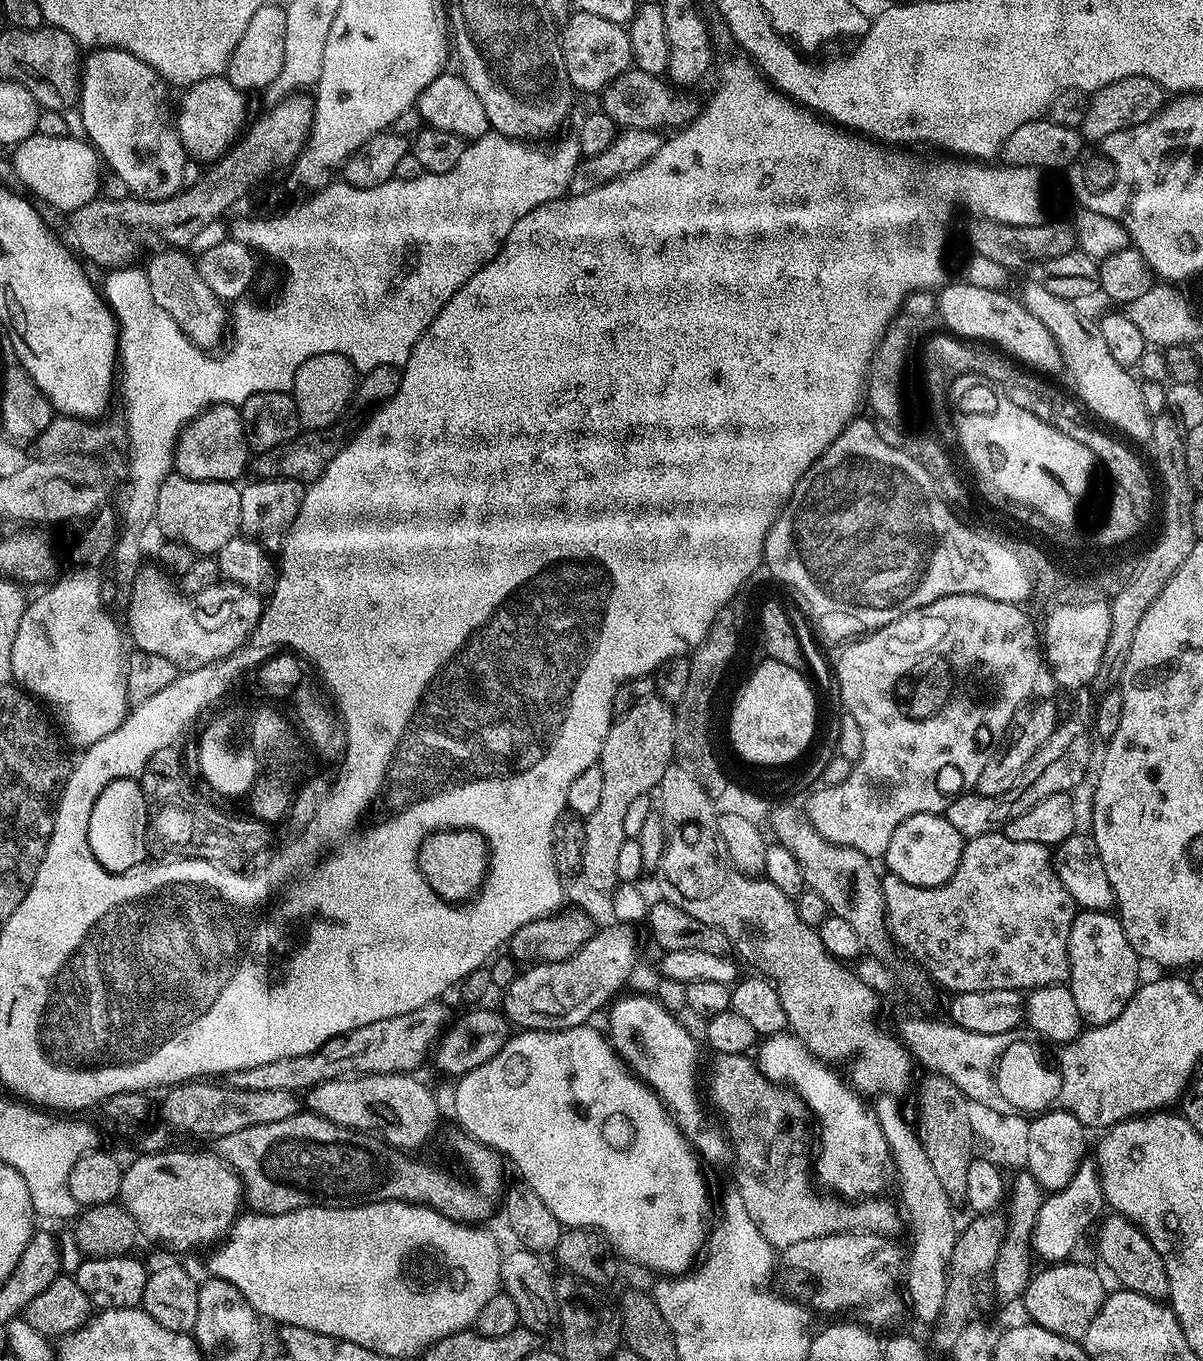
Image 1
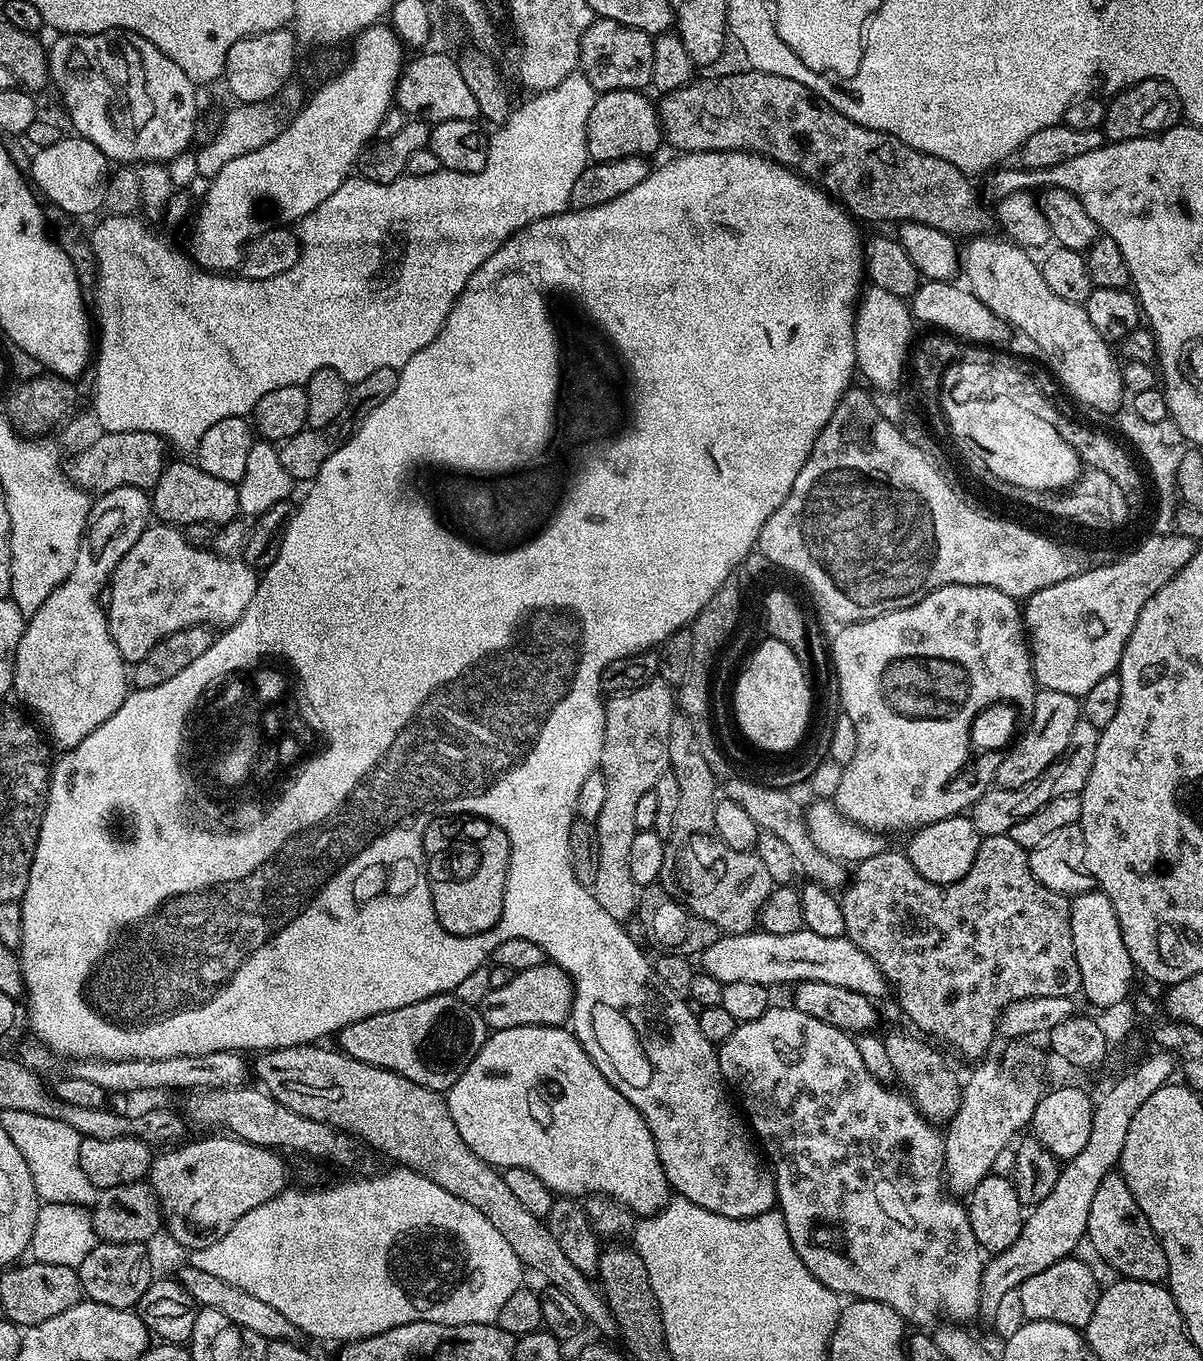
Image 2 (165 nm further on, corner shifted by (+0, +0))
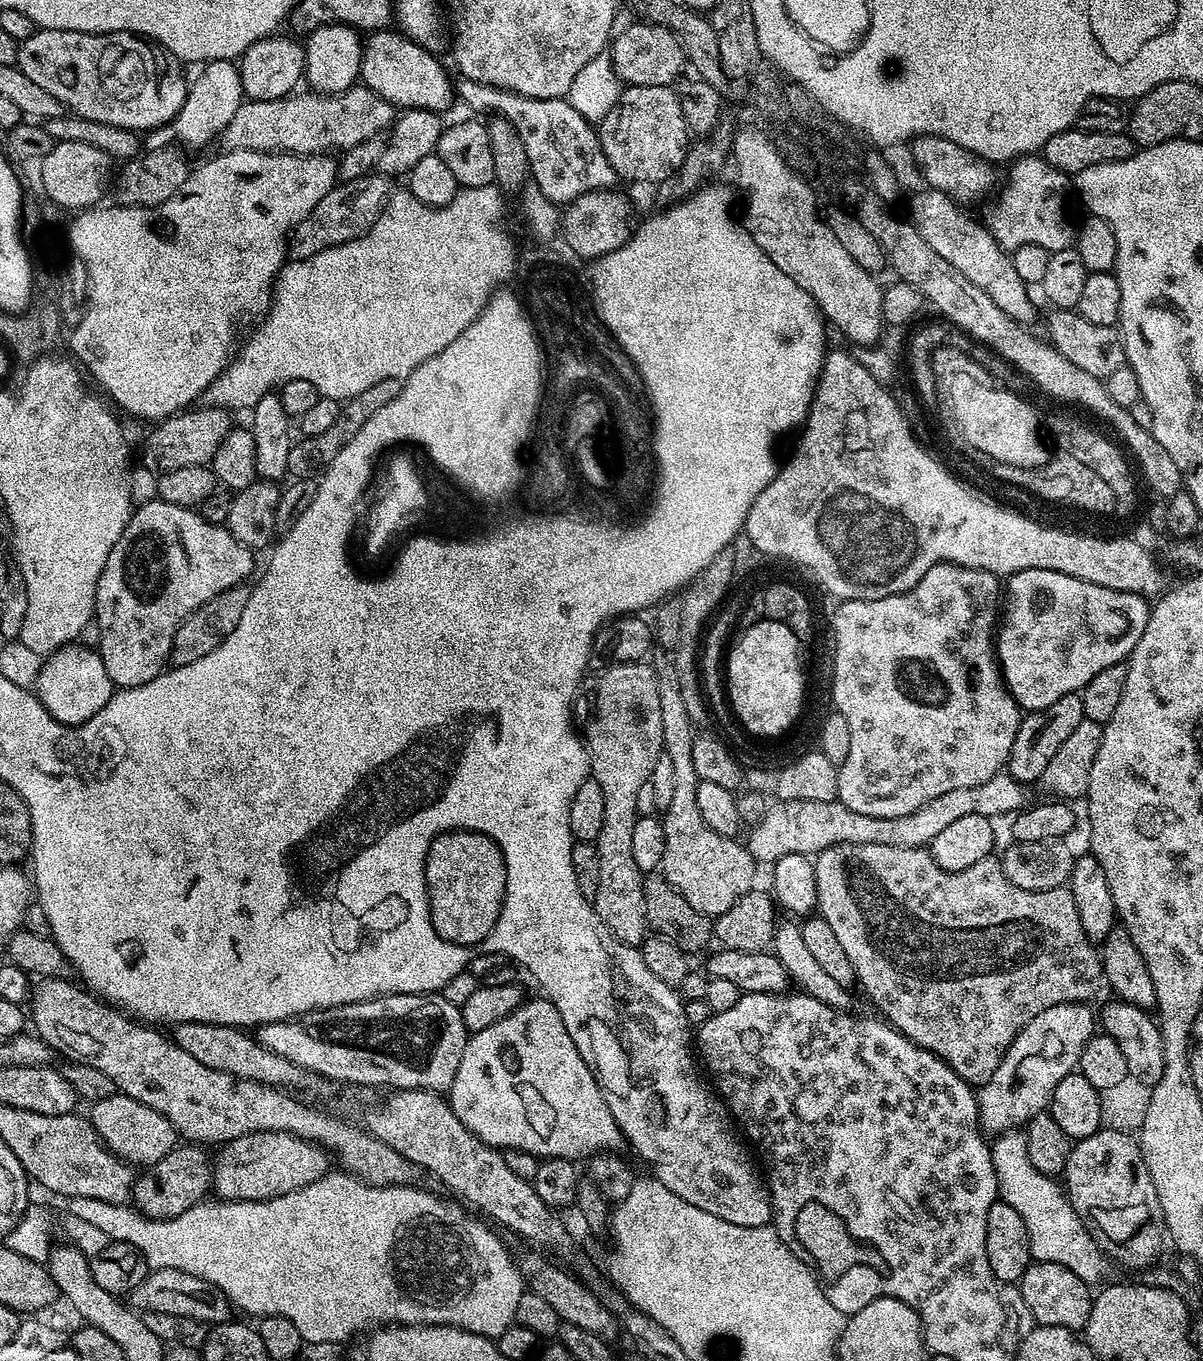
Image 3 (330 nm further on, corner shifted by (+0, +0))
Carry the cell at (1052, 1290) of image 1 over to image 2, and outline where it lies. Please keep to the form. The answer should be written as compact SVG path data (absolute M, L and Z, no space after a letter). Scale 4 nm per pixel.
M1076 1259L1054 1262L1054 1266L1046 1266L1046 1270L1033 1274L1031 1278L1026 1278L1020 1283L1018 1291L1025 1321L1045 1320L1077 1330L1087 1329L1090 1314L1094 1314L1094 1306L1098 1306L1102 1284L1096 1281L1090 1265Z

